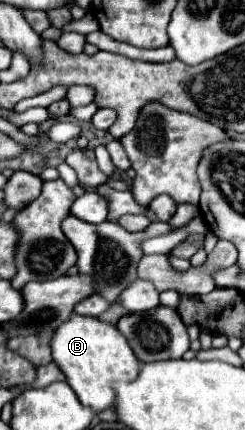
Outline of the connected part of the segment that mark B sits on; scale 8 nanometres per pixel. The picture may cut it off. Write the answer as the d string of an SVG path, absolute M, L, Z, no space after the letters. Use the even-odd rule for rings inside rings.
M72 313L70 319L56 329L52 355L80 403L90 407L94 413L114 405L114 381L134 381L134 377L138 377L138 369L142 369L142 363L134 357L130 345L126 345L126 337L122 337L114 325L78 313Z

